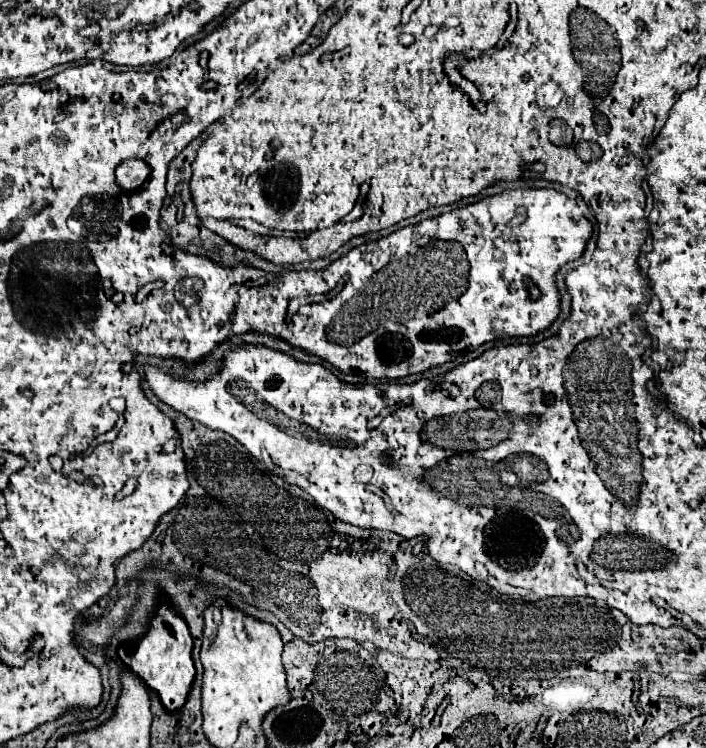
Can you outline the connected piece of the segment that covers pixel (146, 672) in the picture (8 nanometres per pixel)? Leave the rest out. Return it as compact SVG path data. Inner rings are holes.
M163 600L155 612L155 618L151 620L147 634L137 644L127 648L127 656L121 656L119 650L119 658L127 666L127 670L135 672L135 676L143 680L145 686L159 696L165 710L175 712L181 710L181 706L187 702L191 684L195 680L191 648L193 648L193 640L185 620L175 612L175 608L167 600Z

